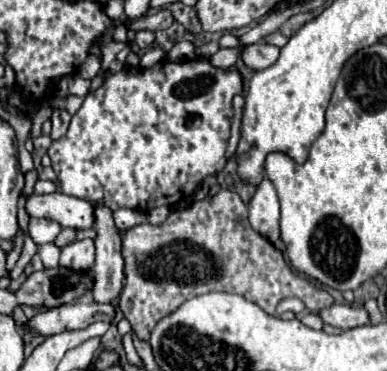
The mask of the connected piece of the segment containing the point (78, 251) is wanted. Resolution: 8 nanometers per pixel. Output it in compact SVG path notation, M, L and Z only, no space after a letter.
M74 241L66 245L60 255L60 267L68 267L72 271L90 271L94 265L94 241Z

